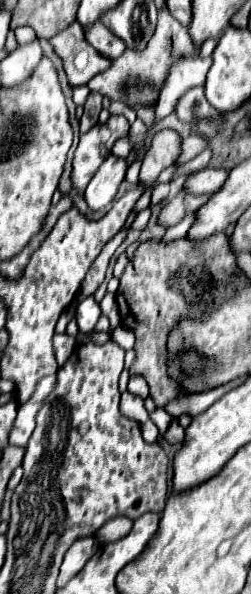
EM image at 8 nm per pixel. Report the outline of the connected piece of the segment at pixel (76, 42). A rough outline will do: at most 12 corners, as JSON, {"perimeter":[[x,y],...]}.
{"perimeter":[[77,21],[49,43],[73,87],[113,63],[85,41]]}

